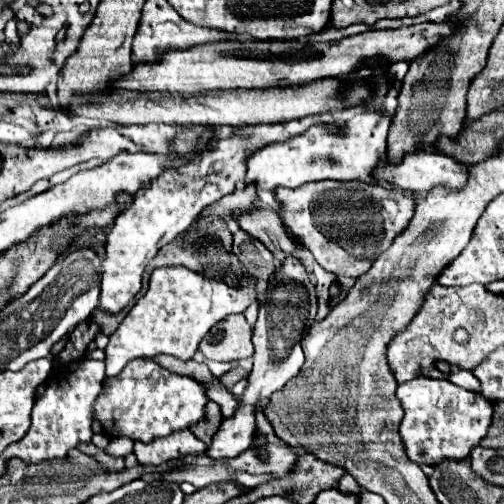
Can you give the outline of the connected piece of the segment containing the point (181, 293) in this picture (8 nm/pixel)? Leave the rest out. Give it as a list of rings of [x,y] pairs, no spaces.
[[[184,266],[174,268],[156,268],[148,282],[148,292],[132,306],[132,310],[126,314],[126,318],[120,322],[116,332],[110,336],[108,348],[106,348],[106,376],[116,376],[126,366],[126,362],[134,358],[154,358],[158,354],[170,354],[180,360],[190,360],[194,352],[198,350],[200,340],[208,334],[208,330],[224,320],[230,314],[244,312],[250,304],[256,302],[256,280],[250,274],[244,274],[238,282],[238,288],[232,288],[224,282],[218,282],[214,278],[208,278],[204,274],[192,272]]]

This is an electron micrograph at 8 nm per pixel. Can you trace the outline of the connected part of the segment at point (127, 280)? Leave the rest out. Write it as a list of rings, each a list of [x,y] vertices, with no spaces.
[[[353,107],[312,114],[300,120],[290,120],[290,122],[280,122],[280,124],[240,126],[234,130],[230,138],[220,140],[216,148],[206,152],[202,158],[164,170],[158,178],[154,178],[146,188],[142,188],[136,194],[134,204],[128,210],[124,210],[116,218],[114,226],[106,232],[106,258],[102,262],[100,306],[108,312],[120,312],[140,292],[142,274],[148,260],[152,260],[162,246],[166,246],[178,234],[182,234],[202,210],[206,210],[210,204],[234,192],[236,182],[240,182],[246,174],[248,156],[252,156],[256,150],[268,144],[286,142],[288,138],[294,138],[296,134],[304,134],[312,124],[322,122],[343,126],[361,110],[361,107]]]

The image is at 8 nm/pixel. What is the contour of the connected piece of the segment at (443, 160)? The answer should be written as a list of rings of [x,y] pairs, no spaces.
[[[420,150],[420,152],[408,152],[400,162],[392,162],[386,156],[380,160],[380,166],[374,168],[372,176],[376,182],[388,182],[394,188],[408,188],[416,190],[416,194],[424,196],[432,186],[440,186],[440,182],[448,182],[448,186],[460,186],[464,182],[464,166],[462,162],[456,162],[454,158],[448,158],[444,154],[432,152],[432,150]]]

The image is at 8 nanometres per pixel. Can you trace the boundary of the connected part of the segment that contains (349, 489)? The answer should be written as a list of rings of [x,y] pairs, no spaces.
[[[344,474],[344,478],[342,478],[340,484],[338,484],[338,490],[340,490],[340,492],[346,492],[346,494],[354,494],[354,496],[358,496],[358,494],[362,492],[360,484],[358,484],[350,474]]]

